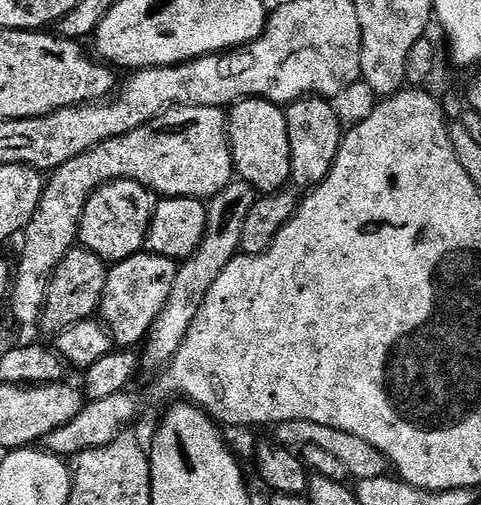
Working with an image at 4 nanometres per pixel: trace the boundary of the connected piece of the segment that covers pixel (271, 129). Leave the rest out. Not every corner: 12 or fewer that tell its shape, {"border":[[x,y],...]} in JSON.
{"border":[[230,105],[235,176],[266,194],[291,184],[286,111]]}

